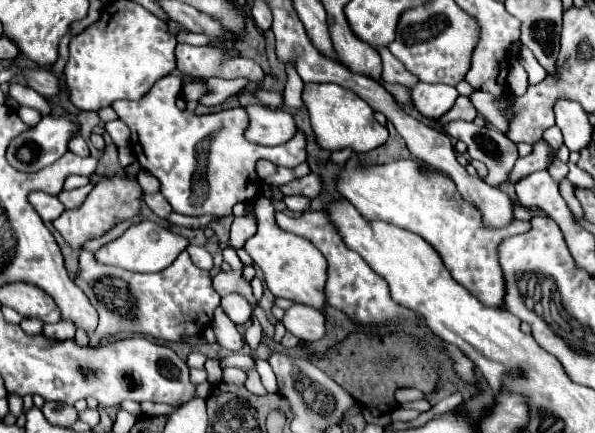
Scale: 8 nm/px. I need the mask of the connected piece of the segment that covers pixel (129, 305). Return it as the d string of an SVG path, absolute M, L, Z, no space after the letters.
M183 250L177 260L161 270L161 272L153 272L153 274L139 274L139 272L127 272L123 268L115 268L115 266L103 266L95 260L93 252L81 252L79 258L79 274L75 278L75 284L89 296L89 300L93 302L93 306L99 312L99 326L109 328L107 334L103 334L103 338L113 338L119 334L145 334L151 336L155 340L165 340L165 342L179 342L181 336L189 334L199 334L203 324L207 324L213 316L213 310L219 306L219 294L213 290L211 284L211 276L207 270L197 268L189 254Z

